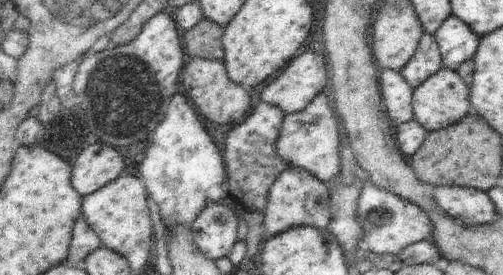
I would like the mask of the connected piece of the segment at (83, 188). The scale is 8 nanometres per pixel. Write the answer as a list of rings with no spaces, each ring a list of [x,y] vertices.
[[[100,142],[86,147],[72,168],[71,185],[83,198],[126,173],[124,158],[114,147]]]

